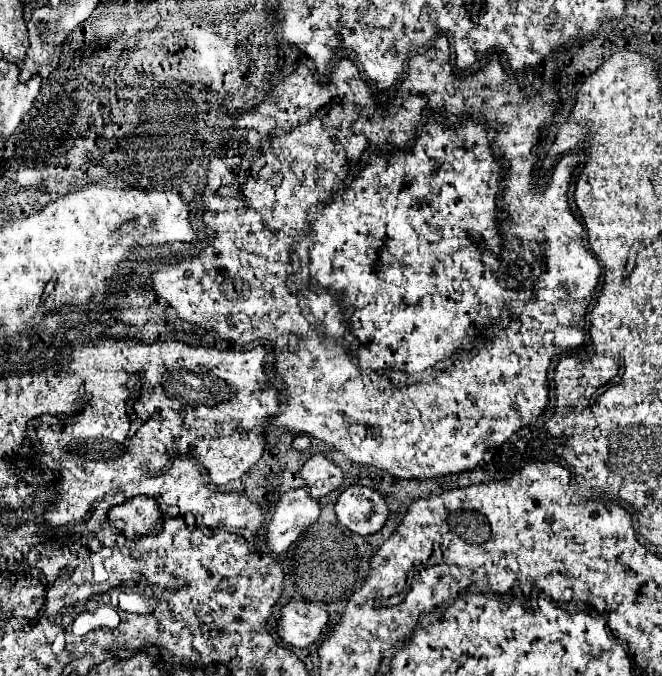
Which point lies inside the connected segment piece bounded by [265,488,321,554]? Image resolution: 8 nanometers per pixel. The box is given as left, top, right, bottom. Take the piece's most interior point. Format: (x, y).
(295, 511)

